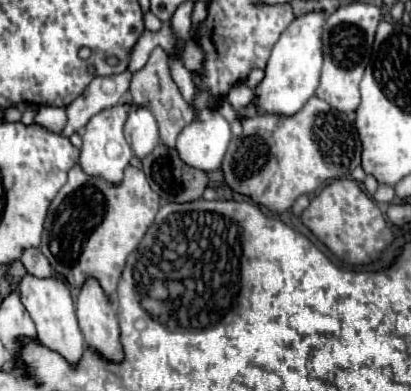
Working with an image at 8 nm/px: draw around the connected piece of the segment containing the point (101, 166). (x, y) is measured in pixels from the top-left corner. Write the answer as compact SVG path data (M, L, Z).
M128 101L100 111L84 127L80 165L84 167L84 171L88 171L88 175L100 175L100 177L108 179L110 183L120 183L124 167L132 159L132 149L124 139L124 121L126 121L126 117L128 117Z

